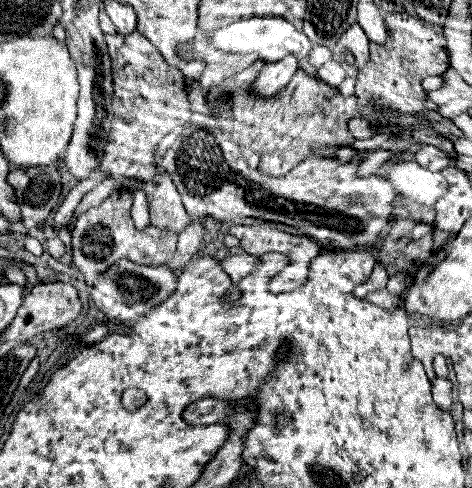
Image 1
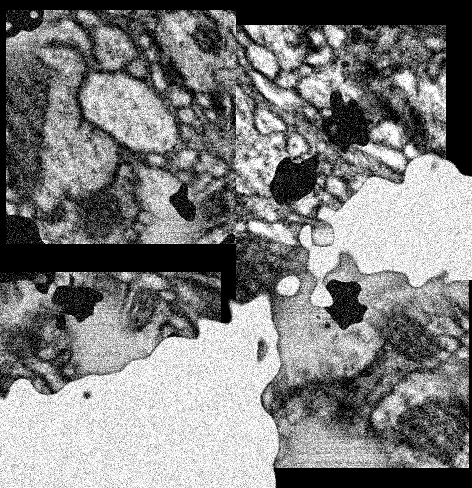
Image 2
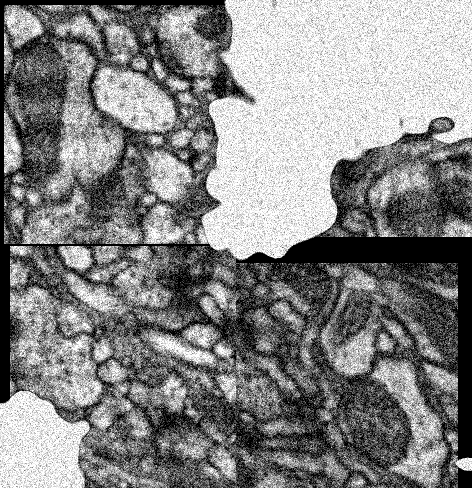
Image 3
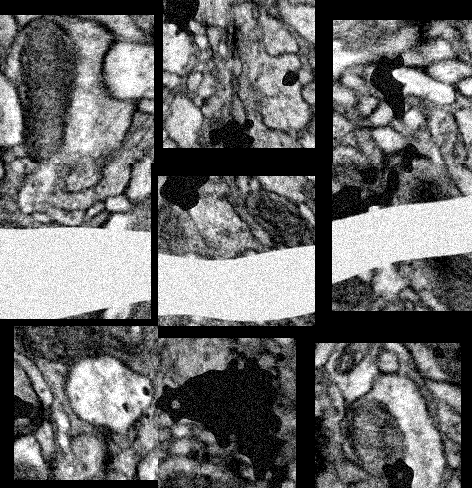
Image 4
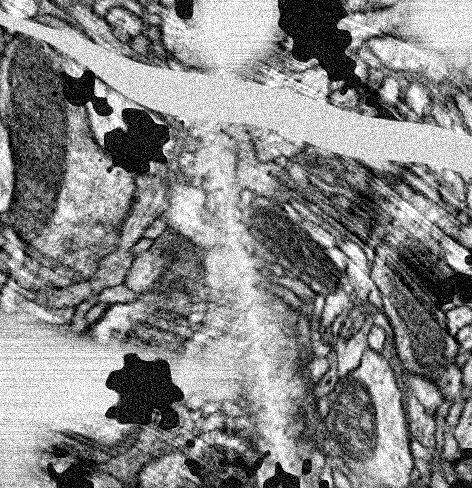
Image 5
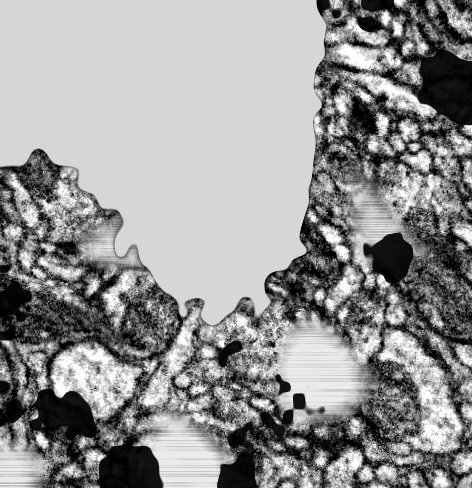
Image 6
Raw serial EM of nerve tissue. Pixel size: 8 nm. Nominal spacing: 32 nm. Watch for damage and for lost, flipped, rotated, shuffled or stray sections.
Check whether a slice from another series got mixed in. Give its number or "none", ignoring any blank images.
1

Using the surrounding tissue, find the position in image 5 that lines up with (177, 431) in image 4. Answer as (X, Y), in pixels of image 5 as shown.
(210, 408)

